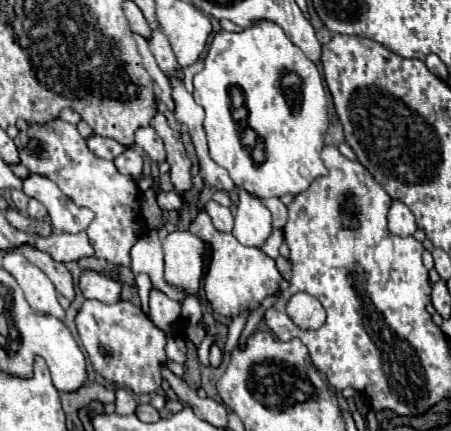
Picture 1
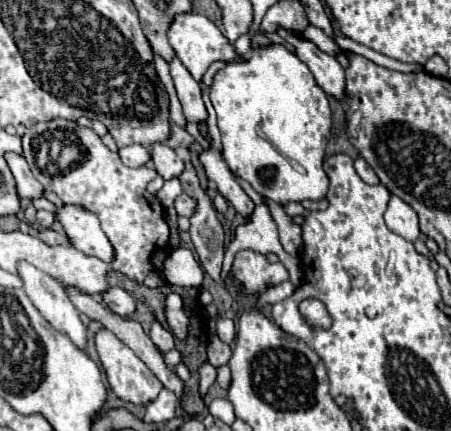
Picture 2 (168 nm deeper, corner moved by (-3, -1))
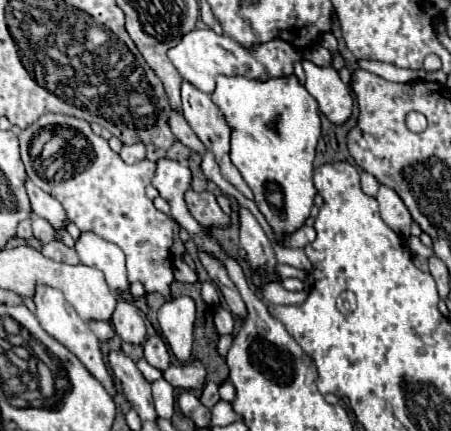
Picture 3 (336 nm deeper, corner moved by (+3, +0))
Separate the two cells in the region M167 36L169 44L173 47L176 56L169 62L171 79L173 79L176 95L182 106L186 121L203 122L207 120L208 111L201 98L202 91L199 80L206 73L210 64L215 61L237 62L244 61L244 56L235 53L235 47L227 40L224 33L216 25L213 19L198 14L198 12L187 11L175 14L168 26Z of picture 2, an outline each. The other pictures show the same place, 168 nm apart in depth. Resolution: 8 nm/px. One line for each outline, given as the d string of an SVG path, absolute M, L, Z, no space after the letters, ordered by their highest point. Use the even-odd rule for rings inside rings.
M187 11L175 14L172 22L168 26L167 36L169 44L179 58L183 66L187 68L195 81L202 80L210 64L215 61L237 62L244 61L244 56L238 56L235 53L235 47L227 40L224 33L216 25L213 19L198 14L198 12Z
M177 56L170 60L169 70L186 121L195 123L206 121L208 111L201 98L202 91L198 81L188 73Z

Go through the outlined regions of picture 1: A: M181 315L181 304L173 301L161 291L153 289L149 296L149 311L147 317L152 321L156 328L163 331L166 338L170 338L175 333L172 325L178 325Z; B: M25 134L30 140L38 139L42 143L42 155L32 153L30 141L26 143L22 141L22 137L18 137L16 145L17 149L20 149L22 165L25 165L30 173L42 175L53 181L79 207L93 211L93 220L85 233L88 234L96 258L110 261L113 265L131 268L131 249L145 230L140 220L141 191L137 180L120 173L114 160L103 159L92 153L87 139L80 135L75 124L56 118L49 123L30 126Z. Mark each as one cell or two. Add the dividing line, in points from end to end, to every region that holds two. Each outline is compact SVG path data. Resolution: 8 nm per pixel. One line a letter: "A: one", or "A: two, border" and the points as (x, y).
A: one
B: one

